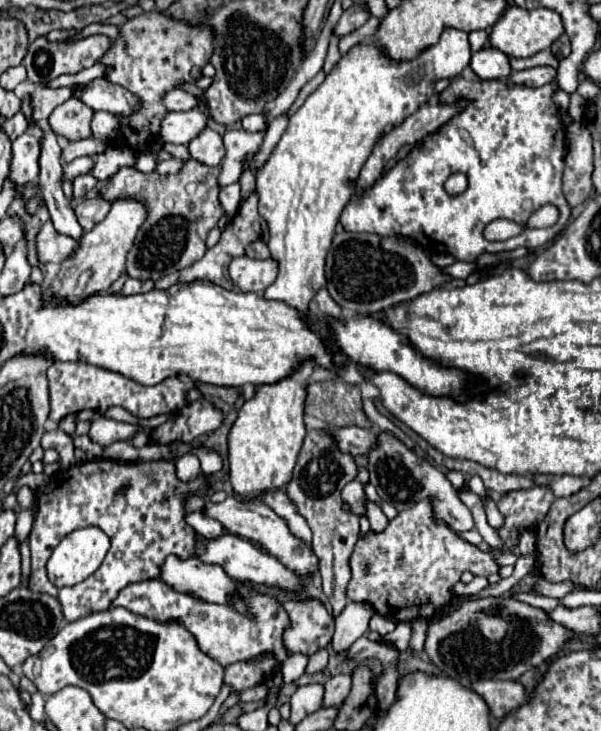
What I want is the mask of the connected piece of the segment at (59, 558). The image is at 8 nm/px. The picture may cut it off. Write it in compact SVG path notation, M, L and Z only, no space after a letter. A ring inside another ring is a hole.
M85 527L69 533L67 537L61 539L61 543L55 547L53 555L47 561L49 581L55 587L71 587L85 581L89 575L93 575L99 569L107 551L109 551L109 537L99 527Z

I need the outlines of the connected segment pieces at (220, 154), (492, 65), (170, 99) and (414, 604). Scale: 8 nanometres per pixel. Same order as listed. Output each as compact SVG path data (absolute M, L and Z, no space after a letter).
M205 129L199 137L195 137L189 143L189 153L195 161L199 161L207 167L217 167L225 159L223 137L213 129Z
M483 47L481 51L473 53L471 69L481 79L499 79L499 77L507 77L511 73L507 55L495 47Z
M177 89L177 91L169 91L169 95L165 95L165 107L169 107L169 111L191 111L191 109L197 109L199 103L197 103L197 97L183 91L183 89Z
M425 499L411 509L401 511L393 521L389 521L387 529L383 533L369 533L367 539L359 537L357 547L351 555L351 581L347 587L347 597L351 601L367 601L373 605L373 609L393 621L413 621L415 617L429 619L433 617L443 605L447 605L453 597L451 587L459 581L463 571L471 571L473 575L491 575L497 573L497 565L489 553L479 551L479 547L473 547L465 543L457 533L453 533L445 525L437 525L433 521L431 503Z

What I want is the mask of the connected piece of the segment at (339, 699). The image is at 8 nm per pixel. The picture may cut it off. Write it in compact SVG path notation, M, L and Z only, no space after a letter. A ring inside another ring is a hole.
M335 675L325 683L325 707L341 705L351 691L351 675Z

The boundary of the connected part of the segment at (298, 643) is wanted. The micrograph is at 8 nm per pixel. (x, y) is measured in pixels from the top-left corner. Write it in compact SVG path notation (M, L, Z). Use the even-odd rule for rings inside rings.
M285 601L283 607L289 611L293 627L285 631L285 647L289 653L305 653L313 655L317 649L327 647L335 623L333 617L327 613L323 603L319 601Z

